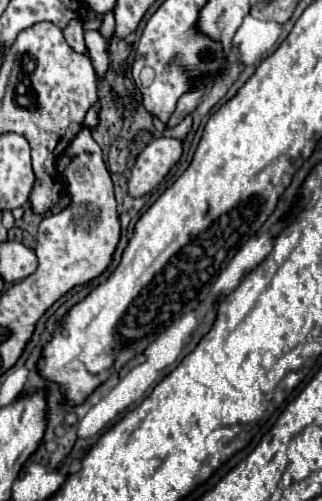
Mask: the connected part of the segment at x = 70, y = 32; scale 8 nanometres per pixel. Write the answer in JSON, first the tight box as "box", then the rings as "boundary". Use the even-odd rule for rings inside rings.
{"box":[62,18,86,54],"boundary":[[[74,18],[74,22],[68,22],[66,28],[62,30],[64,32],[64,38],[66,42],[80,54],[86,52],[86,46],[84,46],[84,28],[82,28],[82,22]]]}

